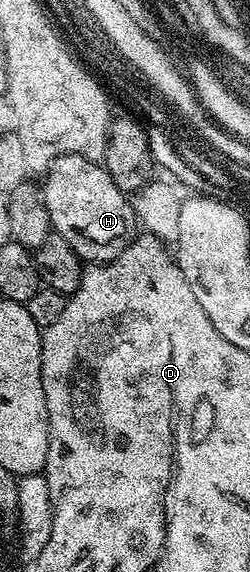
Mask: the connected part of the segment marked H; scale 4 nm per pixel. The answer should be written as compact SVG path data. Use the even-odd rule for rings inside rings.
M63 155L47 168L45 178L47 180L42 180L41 186L45 197L45 207L49 209L51 230L58 238L66 241L77 252L80 259L91 265L111 263L136 238L137 220L128 192L112 186L108 174L97 167L95 160L86 159L83 155Z

